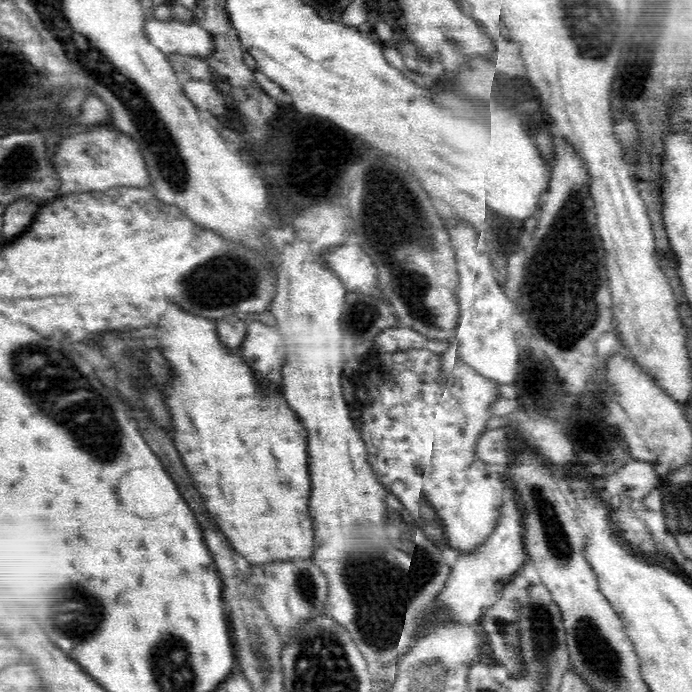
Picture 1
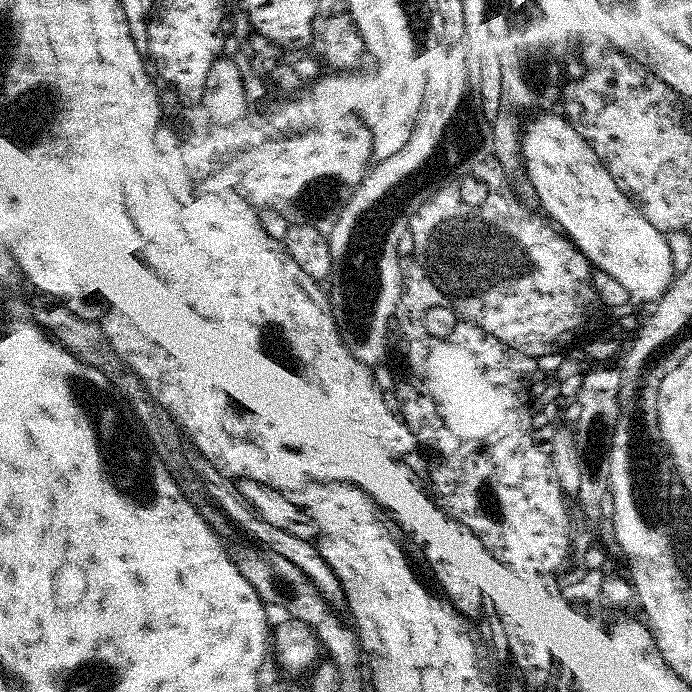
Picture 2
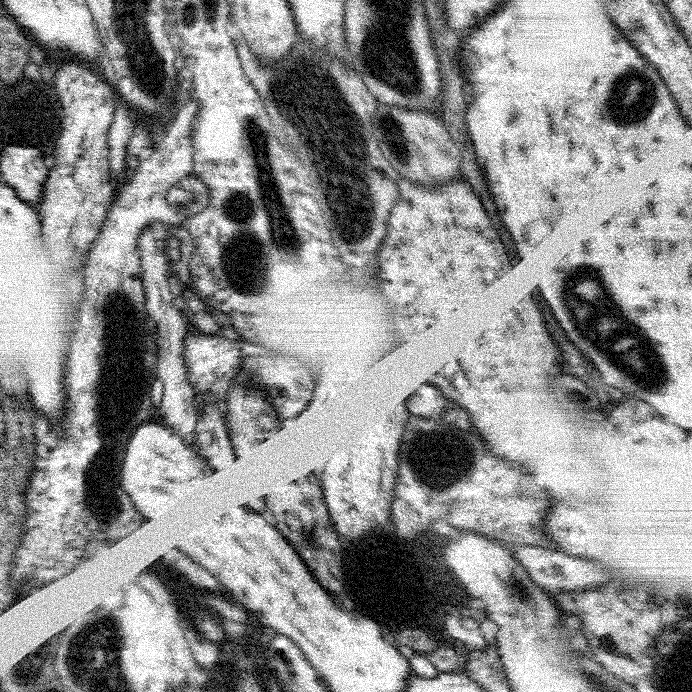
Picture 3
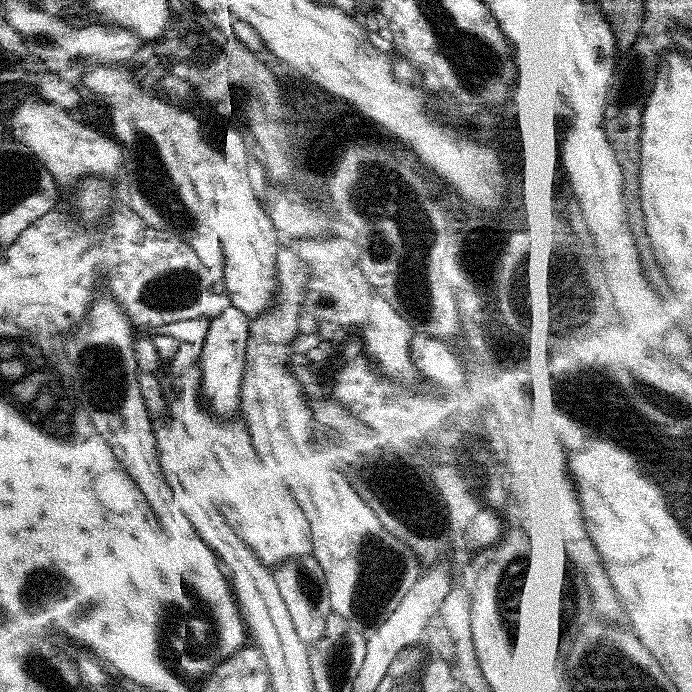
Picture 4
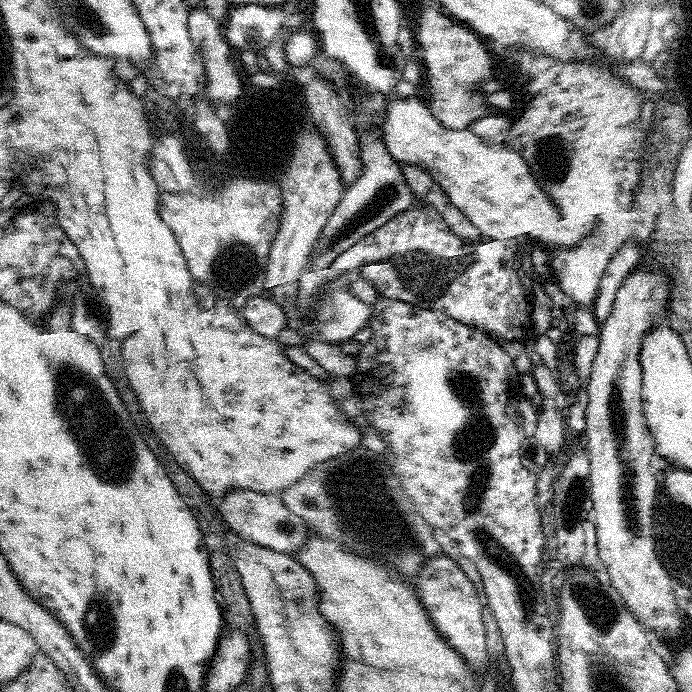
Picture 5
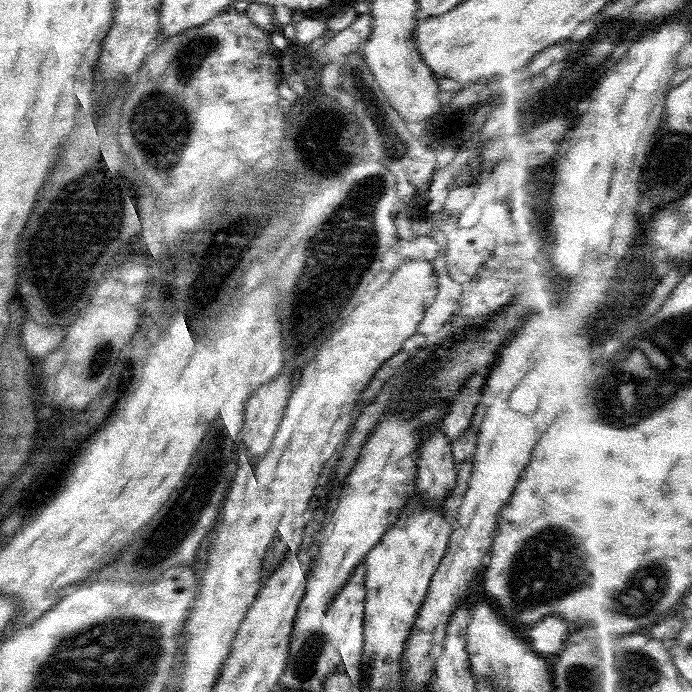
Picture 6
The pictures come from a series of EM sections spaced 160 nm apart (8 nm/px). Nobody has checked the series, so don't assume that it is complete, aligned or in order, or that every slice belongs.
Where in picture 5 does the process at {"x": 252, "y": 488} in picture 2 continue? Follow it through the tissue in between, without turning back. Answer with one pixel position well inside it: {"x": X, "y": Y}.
{"x": 259, "y": 517}

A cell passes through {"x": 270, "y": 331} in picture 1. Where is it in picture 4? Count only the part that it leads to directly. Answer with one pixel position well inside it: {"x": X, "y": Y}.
{"x": 222, "y": 351}

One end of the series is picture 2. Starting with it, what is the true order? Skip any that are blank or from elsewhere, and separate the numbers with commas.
2, 5, 3, 1, 4, 6

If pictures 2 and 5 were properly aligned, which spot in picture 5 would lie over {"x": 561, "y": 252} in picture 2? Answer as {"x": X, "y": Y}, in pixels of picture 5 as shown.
{"x": 523, "y": 247}

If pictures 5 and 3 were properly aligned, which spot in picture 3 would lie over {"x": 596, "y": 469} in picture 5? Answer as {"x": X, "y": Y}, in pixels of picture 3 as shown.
{"x": 107, "y": 172}

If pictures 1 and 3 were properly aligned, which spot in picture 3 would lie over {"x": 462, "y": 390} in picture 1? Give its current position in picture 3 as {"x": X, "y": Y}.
{"x": 233, "y": 258}

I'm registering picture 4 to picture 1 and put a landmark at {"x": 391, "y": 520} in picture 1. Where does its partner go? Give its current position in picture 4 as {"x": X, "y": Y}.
{"x": 378, "y": 480}

